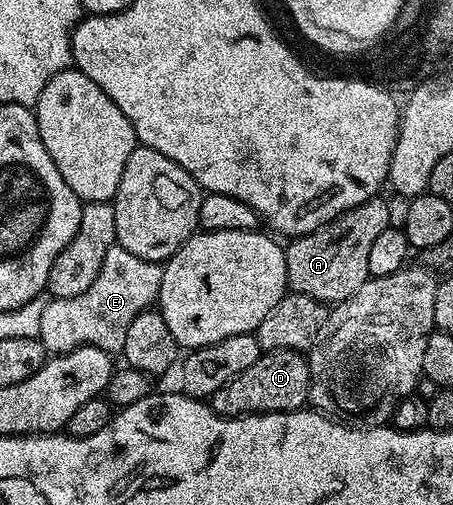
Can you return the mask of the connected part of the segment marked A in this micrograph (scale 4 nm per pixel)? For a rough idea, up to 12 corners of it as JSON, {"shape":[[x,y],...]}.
{"shape":[[374,197],[285,247],[288,290],[342,303],[390,226]]}

